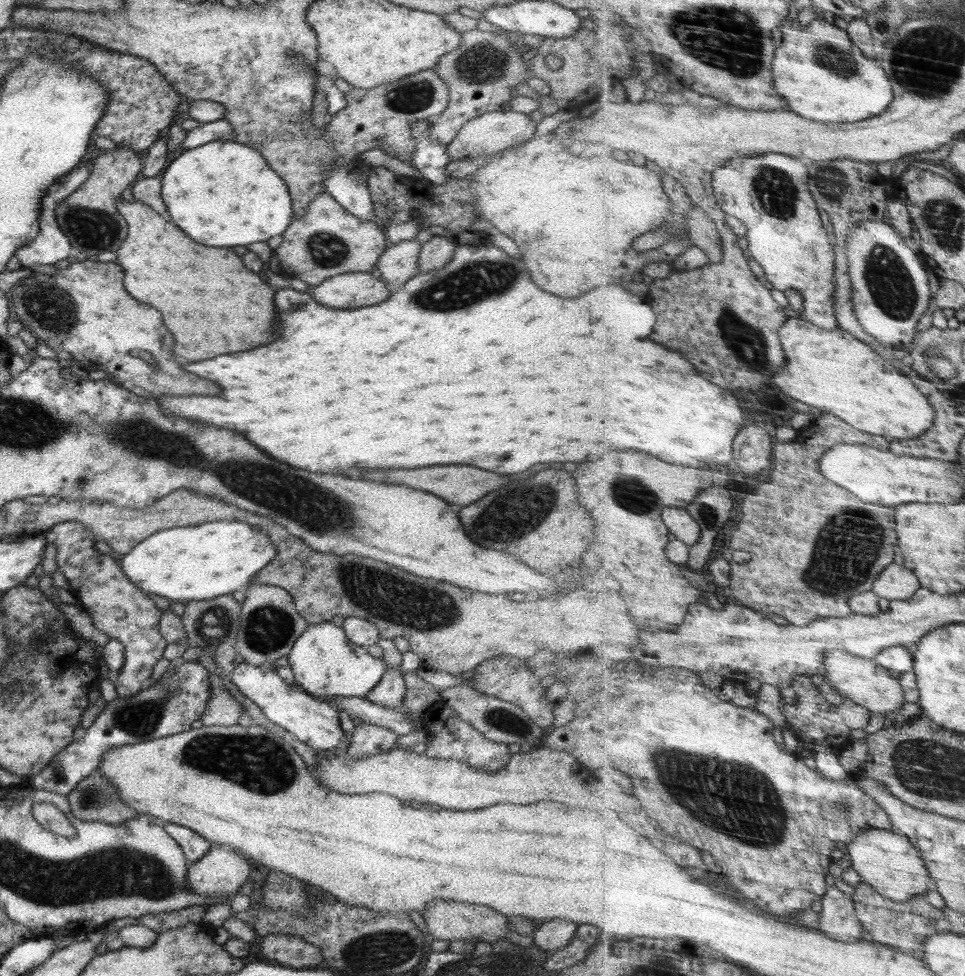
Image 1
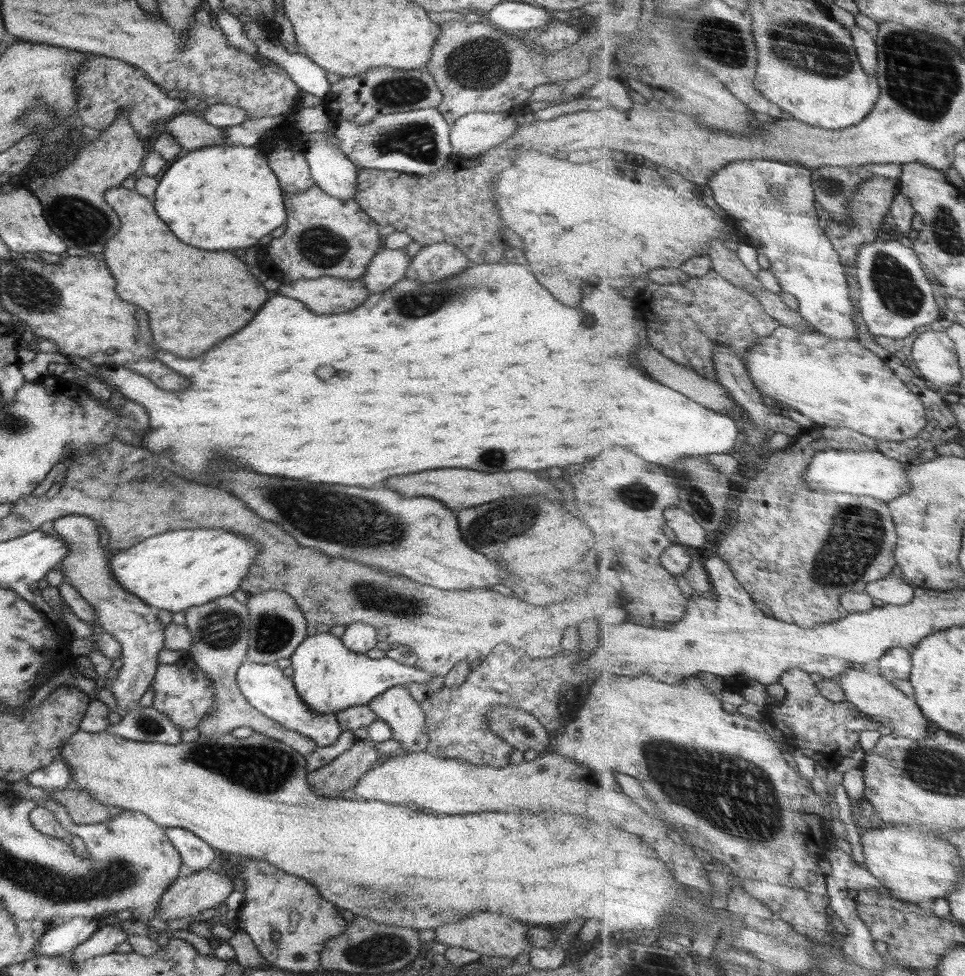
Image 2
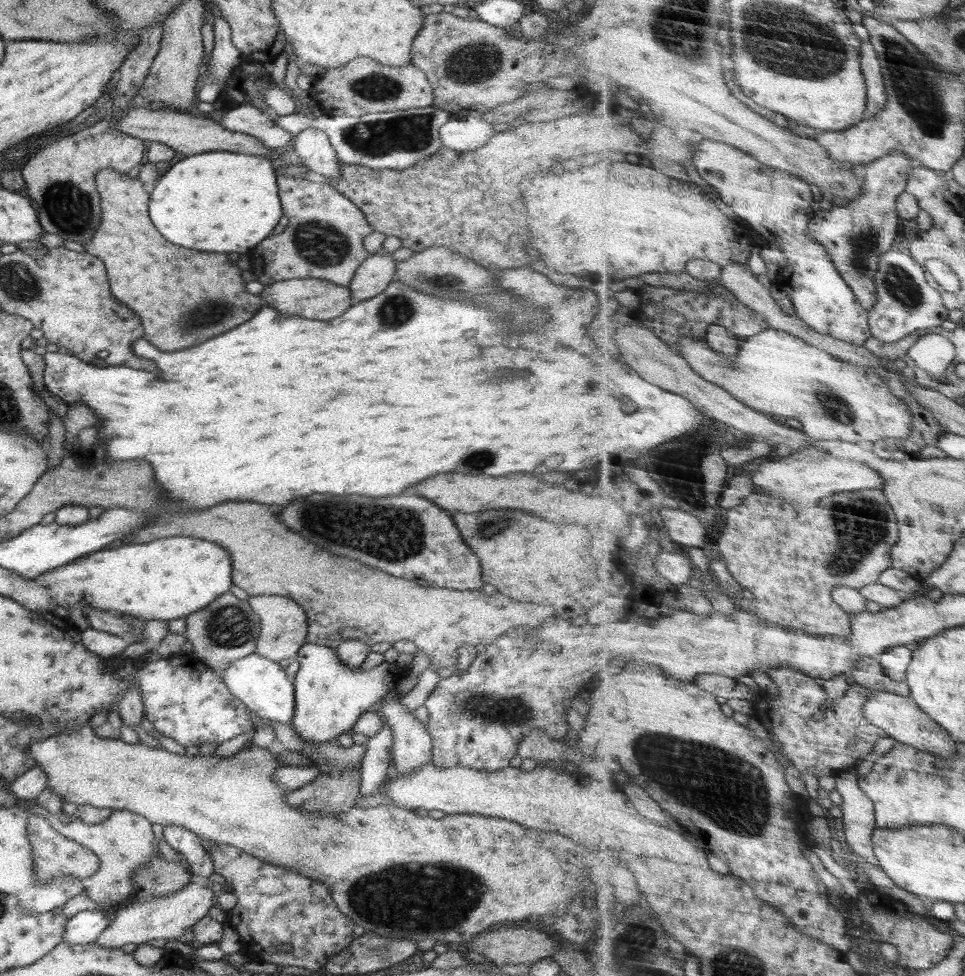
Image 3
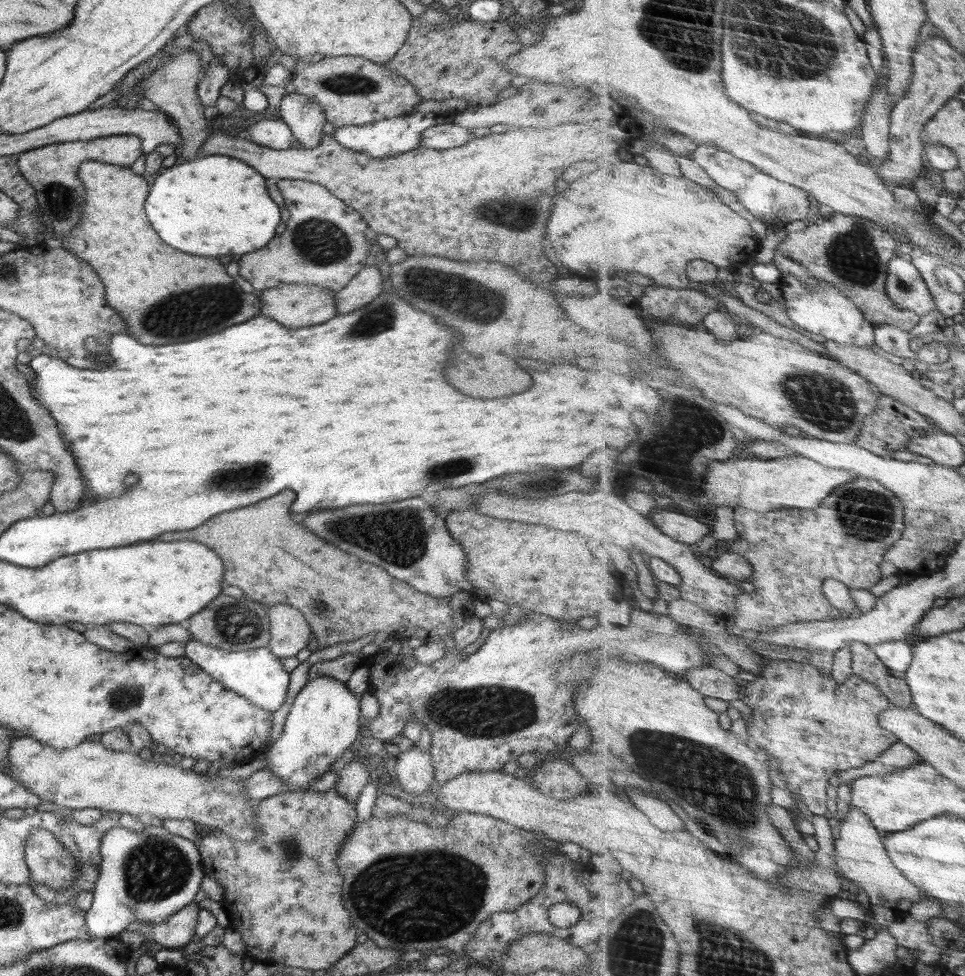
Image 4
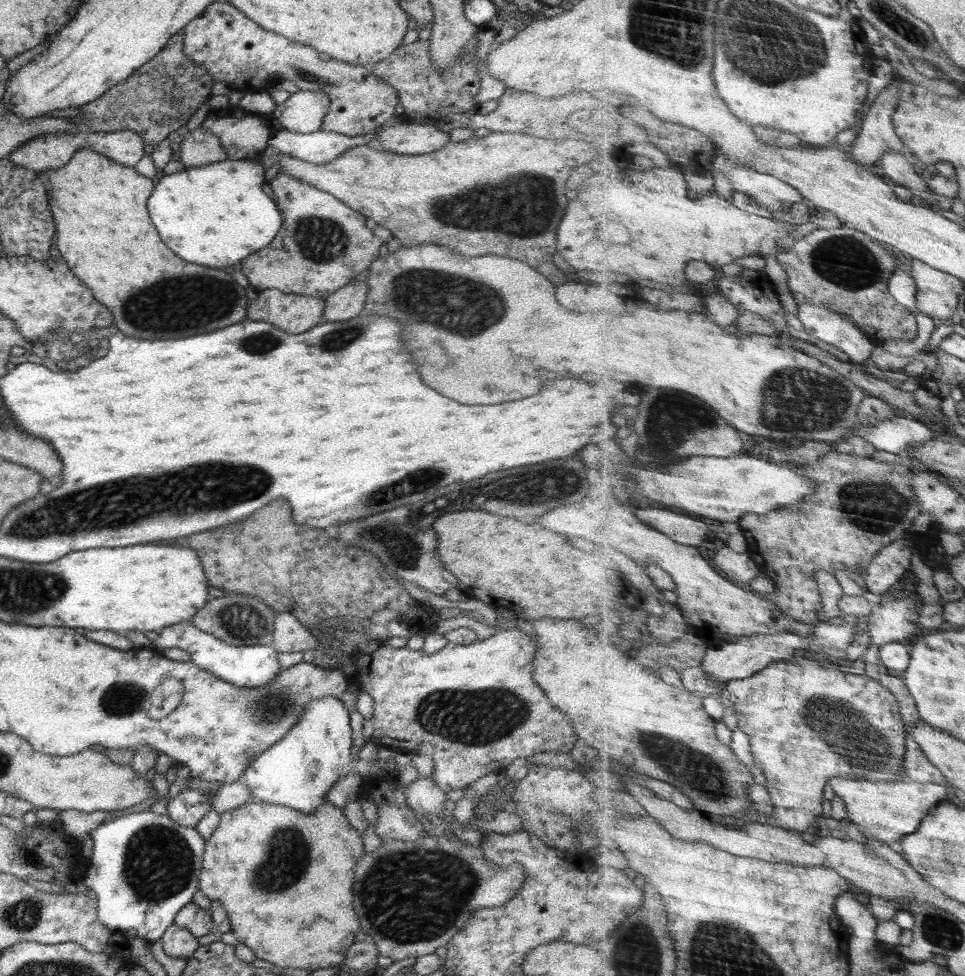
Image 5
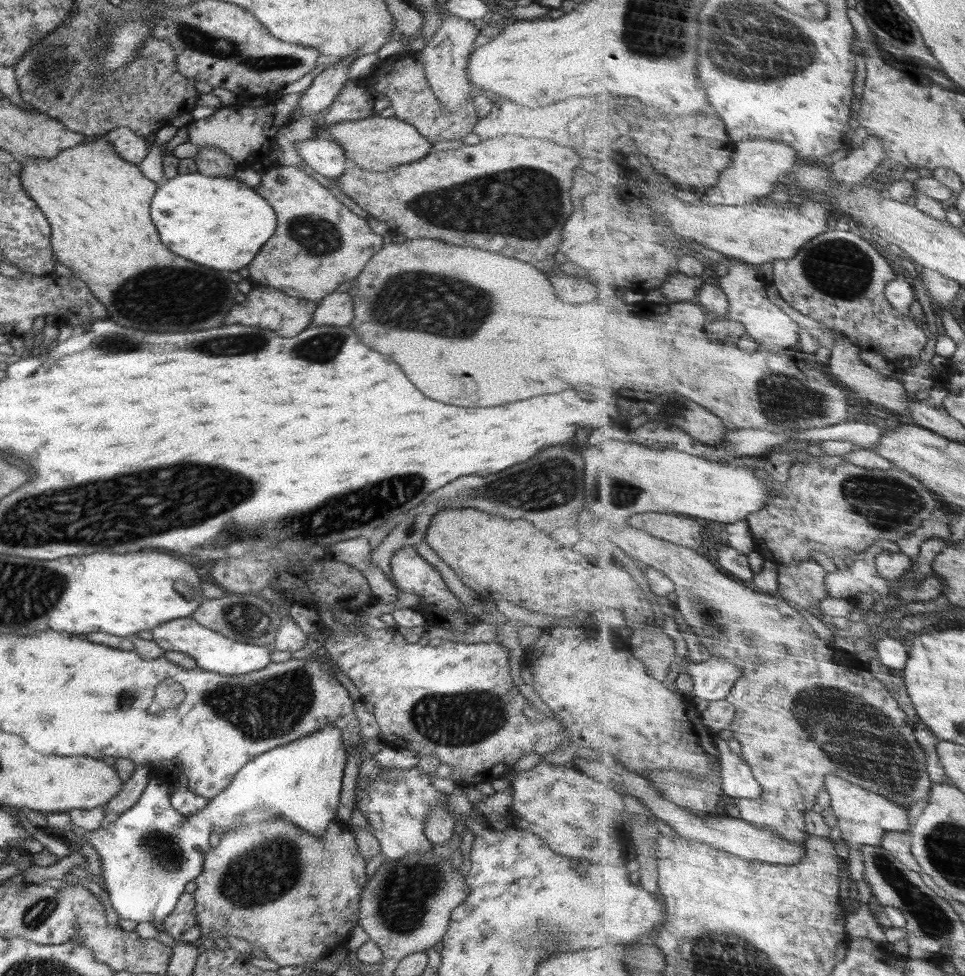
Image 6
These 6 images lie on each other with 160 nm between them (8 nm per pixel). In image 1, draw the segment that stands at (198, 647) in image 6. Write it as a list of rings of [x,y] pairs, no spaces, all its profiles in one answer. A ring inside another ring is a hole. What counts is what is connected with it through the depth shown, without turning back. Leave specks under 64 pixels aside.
[[[246,661],[236,665],[230,678],[232,684],[236,684],[236,688],[246,698],[250,698],[261,708],[267,720],[294,734],[300,742],[315,750],[338,750],[340,747],[347,747],[351,736],[344,733],[338,708],[332,702],[318,699],[298,686],[285,682],[276,670],[254,666]]]

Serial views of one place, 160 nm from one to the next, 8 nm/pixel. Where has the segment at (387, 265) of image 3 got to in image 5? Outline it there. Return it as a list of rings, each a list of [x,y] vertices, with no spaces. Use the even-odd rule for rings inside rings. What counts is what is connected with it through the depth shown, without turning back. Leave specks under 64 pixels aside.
[[[353,279],[347,286],[339,288],[325,300],[323,320],[340,322],[360,315],[363,313],[366,298],[368,297],[365,281]]]

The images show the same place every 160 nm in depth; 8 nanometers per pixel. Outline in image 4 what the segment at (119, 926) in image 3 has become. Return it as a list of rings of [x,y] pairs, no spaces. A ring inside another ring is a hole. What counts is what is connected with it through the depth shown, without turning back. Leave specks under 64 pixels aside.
[[[193,902],[162,922],[143,924],[140,934],[145,939],[154,940],[167,949],[182,949],[192,941],[200,909],[202,908],[198,903]]]

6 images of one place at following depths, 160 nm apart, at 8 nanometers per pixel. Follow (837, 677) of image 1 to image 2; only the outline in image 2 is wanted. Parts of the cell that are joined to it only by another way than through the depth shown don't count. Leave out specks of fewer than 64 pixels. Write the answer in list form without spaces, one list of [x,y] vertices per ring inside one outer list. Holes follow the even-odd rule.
[[[851,668],[838,678],[838,682],[844,687],[848,701],[857,704],[862,712],[878,720],[891,732],[916,740],[928,739],[930,720],[924,716],[924,711],[914,696],[900,690],[894,680],[882,674],[870,674],[863,668]]]

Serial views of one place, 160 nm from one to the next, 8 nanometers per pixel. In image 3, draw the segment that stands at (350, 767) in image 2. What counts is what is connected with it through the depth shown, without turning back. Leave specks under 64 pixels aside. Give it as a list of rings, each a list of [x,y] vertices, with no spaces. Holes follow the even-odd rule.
[[[359,768],[338,770],[332,774],[319,773],[308,785],[286,794],[285,801],[294,808],[310,812],[340,814],[355,806],[360,786]]]

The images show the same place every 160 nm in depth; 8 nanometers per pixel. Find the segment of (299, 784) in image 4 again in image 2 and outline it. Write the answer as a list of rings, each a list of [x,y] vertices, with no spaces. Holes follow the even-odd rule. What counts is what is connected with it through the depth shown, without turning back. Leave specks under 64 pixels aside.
[[[329,632],[308,635],[289,659],[293,668],[291,679],[300,700],[318,714],[336,715],[351,706],[367,705],[373,698],[393,686],[406,686],[411,682],[430,686],[430,682],[436,678],[431,672],[426,672],[416,665],[400,664],[388,656],[370,659],[366,654],[356,654],[342,644],[341,637]]]

